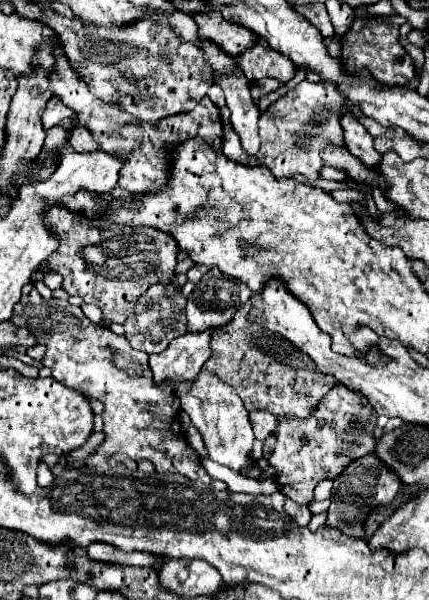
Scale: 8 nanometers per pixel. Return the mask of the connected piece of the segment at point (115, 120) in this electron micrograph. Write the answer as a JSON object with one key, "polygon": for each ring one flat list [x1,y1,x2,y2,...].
{"polygon":[[59,47,59,77,51,77,51,91,59,95,61,101,75,111,79,123,85,123,93,131,93,137,101,141,103,151,125,161,119,171,119,185,133,195,153,193,159,191,163,185,167,185,169,147,179,145,191,137,203,137,209,145,221,147,223,125,221,125,219,109,211,103,209,97,203,97,203,101,199,101,199,105,191,113,179,117,167,117,167,121,159,121,159,125,143,125,141,121,127,117,127,113,123,113,119,105,107,105,97,97,93,97,93,93,83,85,83,81,75,77,71,65,67,65,67,57,63,57,61,47]]}

